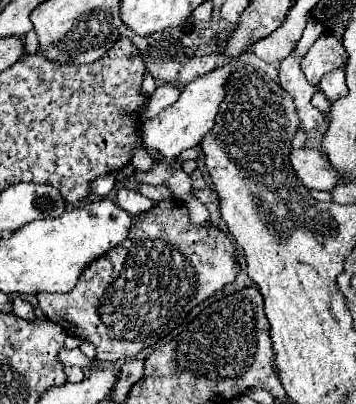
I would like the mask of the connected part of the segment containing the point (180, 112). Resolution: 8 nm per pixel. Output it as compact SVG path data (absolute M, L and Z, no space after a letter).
M231 64L216 68L210 74L204 74L196 80L192 80L180 94L178 102L174 102L172 106L164 108L154 120L150 118L148 122L142 124L142 138L148 144L148 148L158 150L164 160L172 160L176 158L180 152L184 152L186 148L194 148L202 142L204 134L208 134L208 130L214 126L214 118L218 114L220 102L224 100L224 84L230 78L235 67Z

